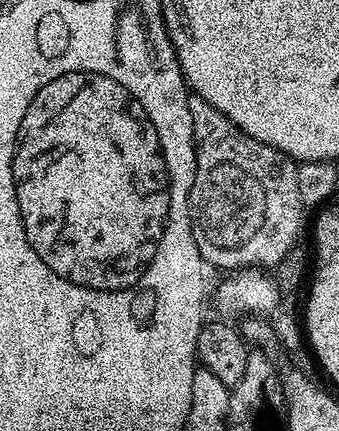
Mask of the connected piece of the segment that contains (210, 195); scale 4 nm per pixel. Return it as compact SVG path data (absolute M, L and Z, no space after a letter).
M192 95L189 99L189 111L193 115L193 135L195 136L195 178L191 188L191 226L193 227L193 239L197 243L197 251L201 251L204 262L208 266L216 265L222 271L240 271L243 269L271 271L281 263L285 255L300 240L299 232L303 229L303 214L305 208L301 201L301 194L297 189L298 164L286 157L281 151L245 135L230 121L213 103L205 103L205 99Z

